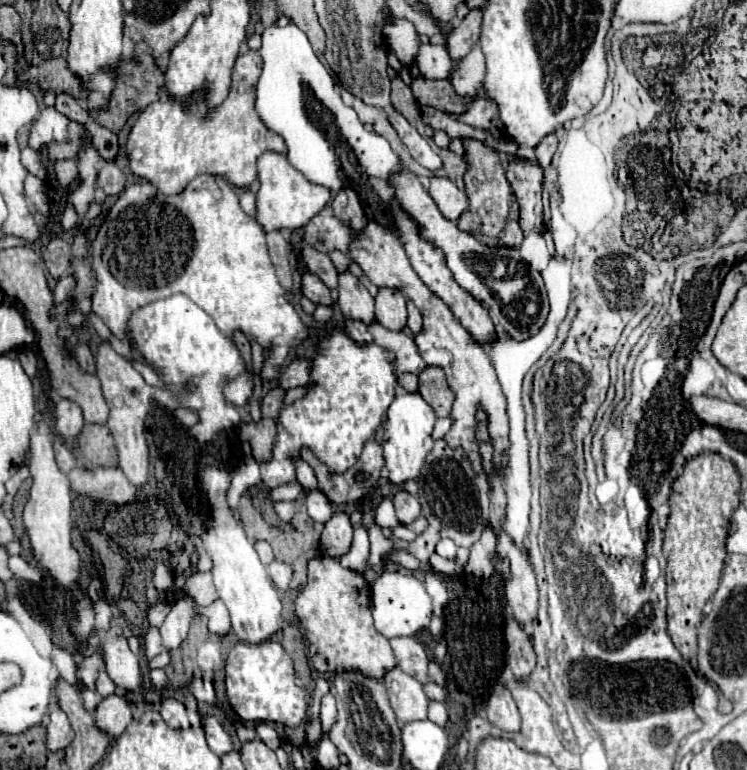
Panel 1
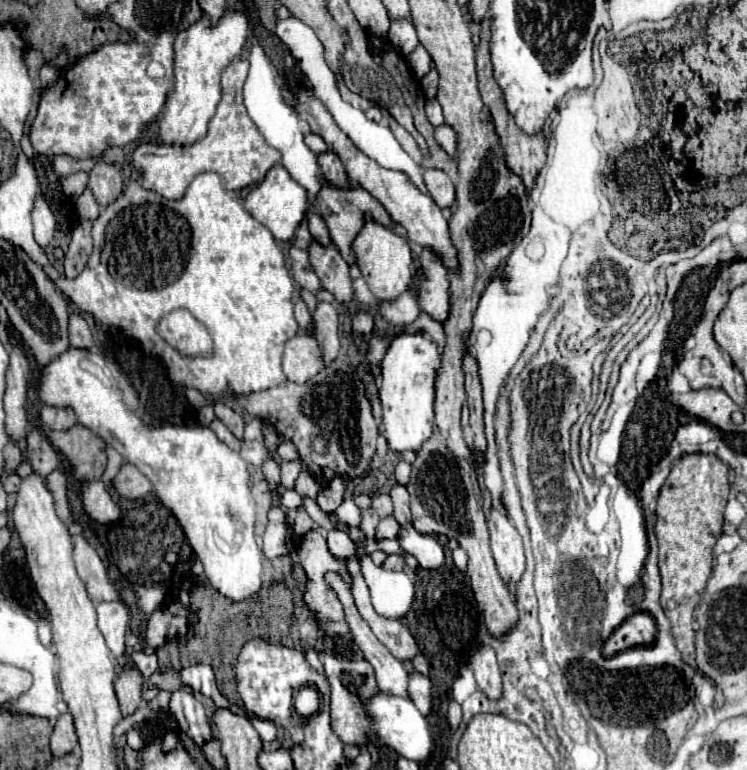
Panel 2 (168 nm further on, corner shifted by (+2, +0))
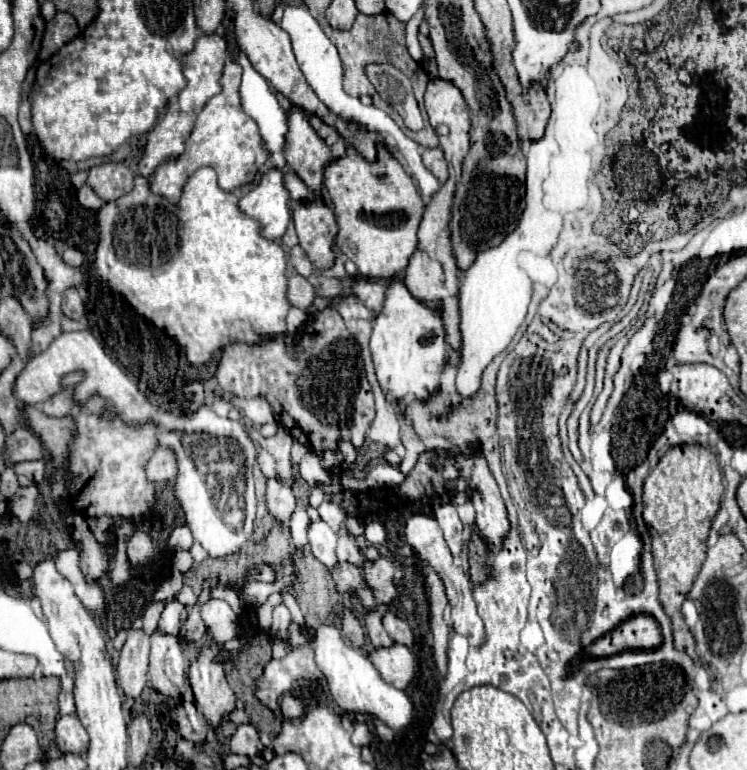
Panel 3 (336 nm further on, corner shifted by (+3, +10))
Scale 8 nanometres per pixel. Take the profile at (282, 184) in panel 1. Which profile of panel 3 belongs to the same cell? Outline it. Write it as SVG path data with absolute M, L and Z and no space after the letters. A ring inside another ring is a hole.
M270 168L268 172L264 172L260 184L240 198L240 210L264 226L264 238L282 238L292 220L290 196L284 186L284 174L278 168Z

